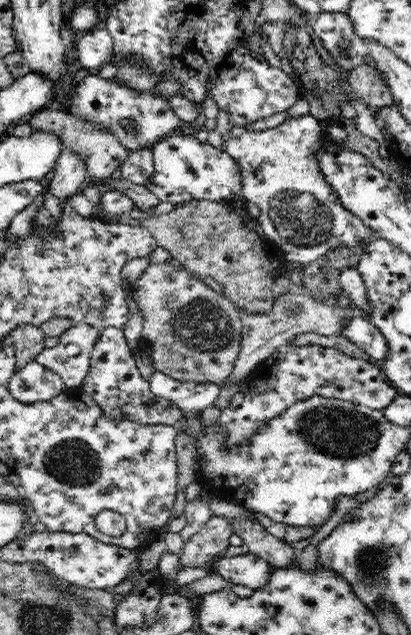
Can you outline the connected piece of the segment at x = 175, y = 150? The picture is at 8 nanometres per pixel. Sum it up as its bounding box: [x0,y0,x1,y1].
[145,133,243,203]

